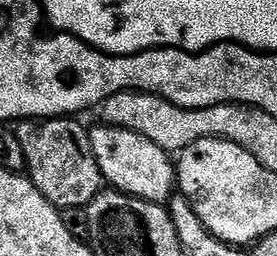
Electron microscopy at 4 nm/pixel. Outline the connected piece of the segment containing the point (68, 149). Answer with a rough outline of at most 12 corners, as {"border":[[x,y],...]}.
{"border":[[19,127],[27,177],[61,211],[105,189],[89,127]]}

